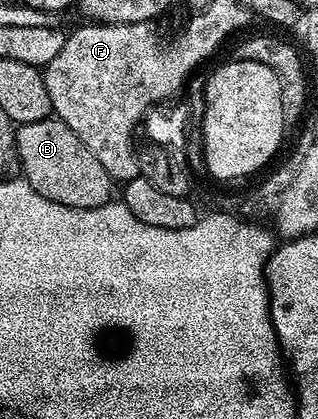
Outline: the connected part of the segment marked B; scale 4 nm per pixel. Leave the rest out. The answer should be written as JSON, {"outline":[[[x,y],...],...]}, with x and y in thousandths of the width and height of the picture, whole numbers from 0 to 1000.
{"outline":[[[157,279],[53,303],[53,372],[66,387],[63,415],[135,470],[201,494],[286,499],[346,482],[362,449],[336,403],[299,384],[299,365],[248,337],[248,327],[208,294]]]}

